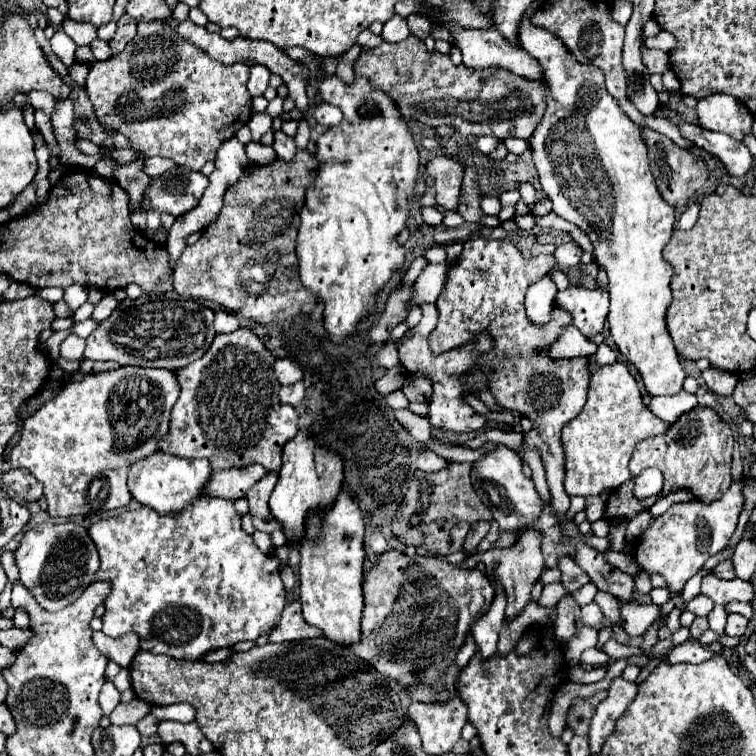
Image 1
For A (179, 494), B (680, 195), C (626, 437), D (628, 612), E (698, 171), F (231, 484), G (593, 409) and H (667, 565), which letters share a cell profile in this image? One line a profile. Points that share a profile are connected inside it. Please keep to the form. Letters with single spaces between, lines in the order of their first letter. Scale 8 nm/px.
A
B E
C G
D
F
H

